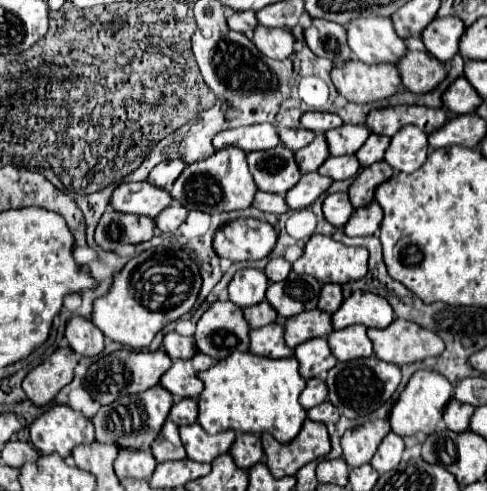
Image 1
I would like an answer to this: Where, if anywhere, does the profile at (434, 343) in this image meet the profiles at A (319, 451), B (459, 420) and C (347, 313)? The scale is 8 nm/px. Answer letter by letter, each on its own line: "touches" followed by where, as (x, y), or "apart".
A: apart
B: apart
C: touches (382, 328)

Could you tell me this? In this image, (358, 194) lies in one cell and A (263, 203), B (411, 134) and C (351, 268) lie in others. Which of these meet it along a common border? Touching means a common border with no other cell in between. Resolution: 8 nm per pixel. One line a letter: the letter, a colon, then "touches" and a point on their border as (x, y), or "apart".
A: apart
B: touches (389, 165)
C: apart

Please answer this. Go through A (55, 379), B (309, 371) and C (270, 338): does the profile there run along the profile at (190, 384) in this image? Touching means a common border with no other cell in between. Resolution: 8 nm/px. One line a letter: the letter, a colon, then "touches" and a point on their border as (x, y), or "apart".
A: apart
B: apart
C: apart

